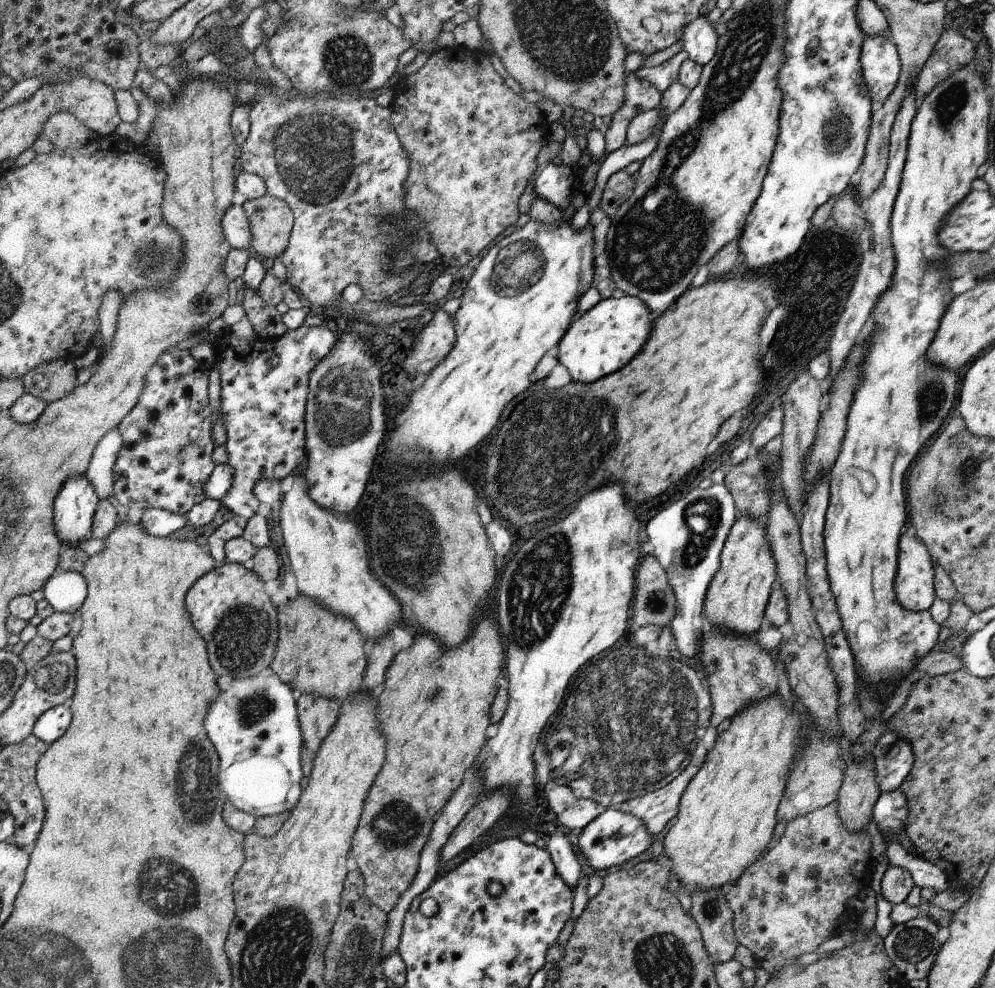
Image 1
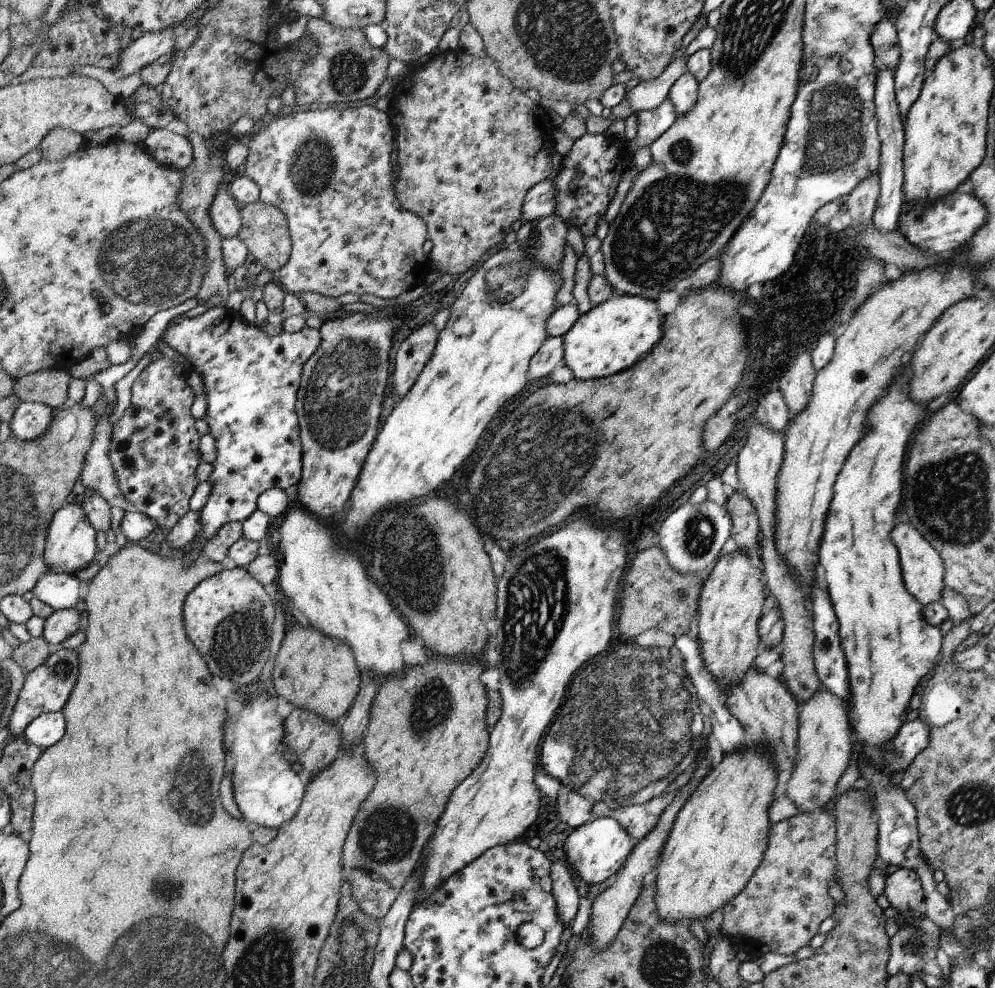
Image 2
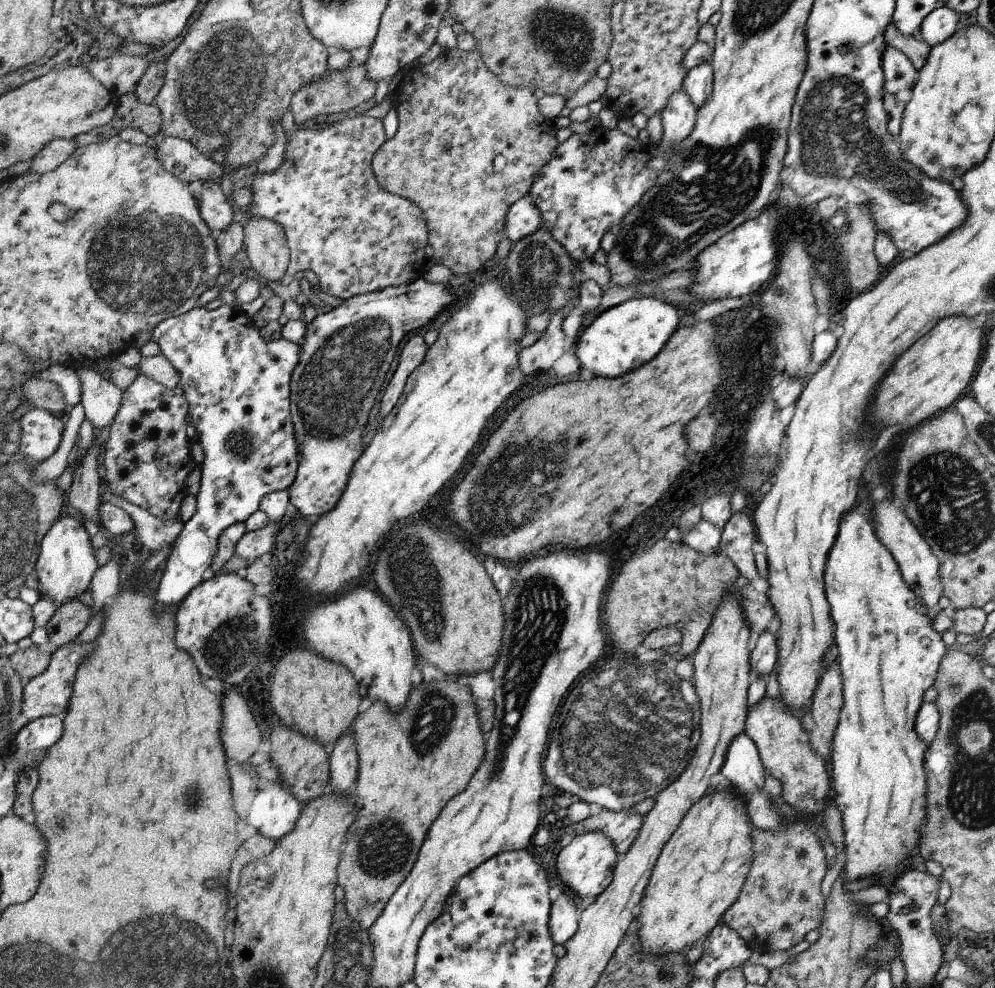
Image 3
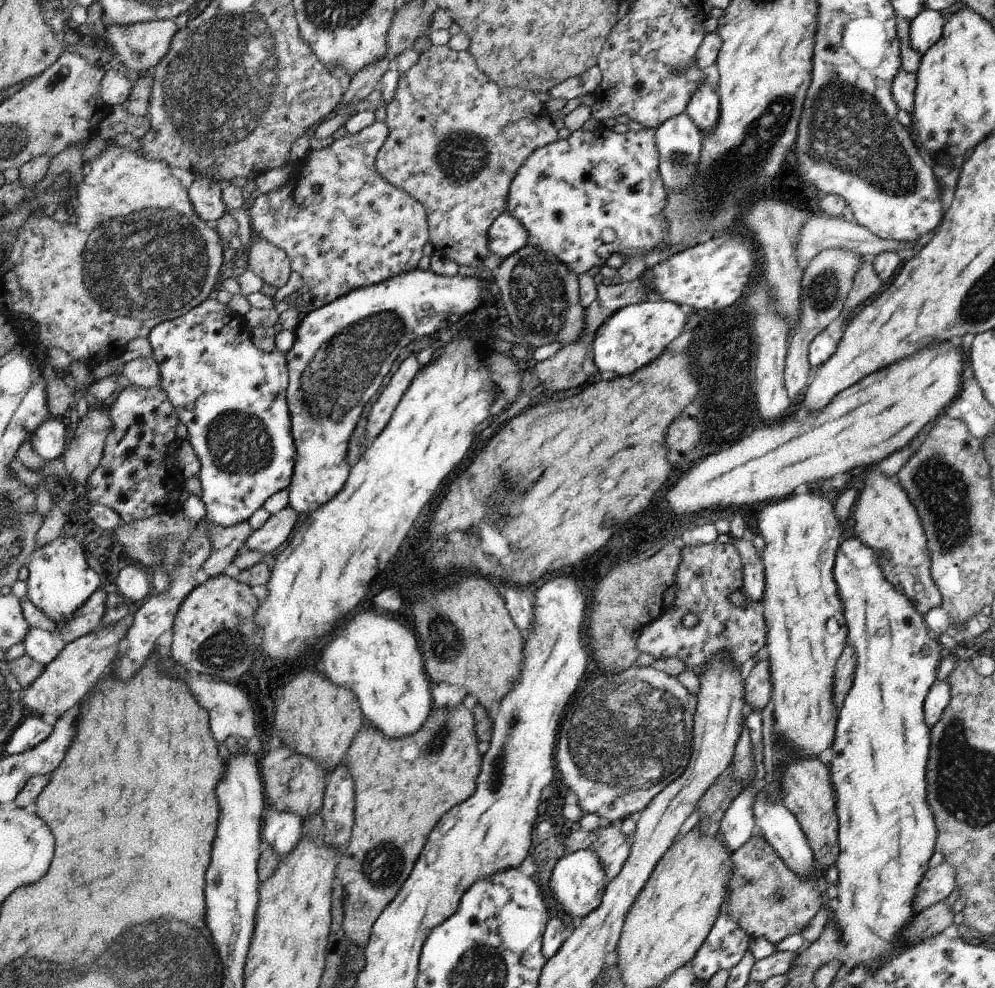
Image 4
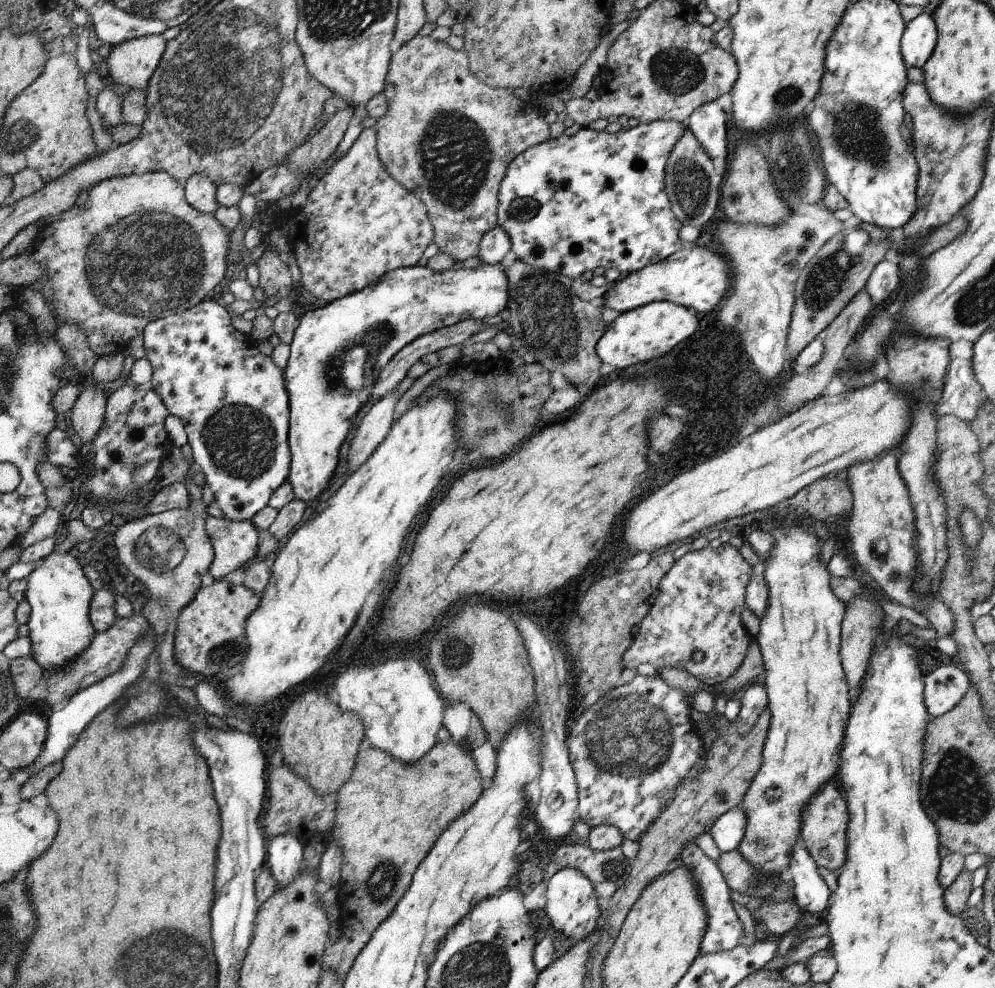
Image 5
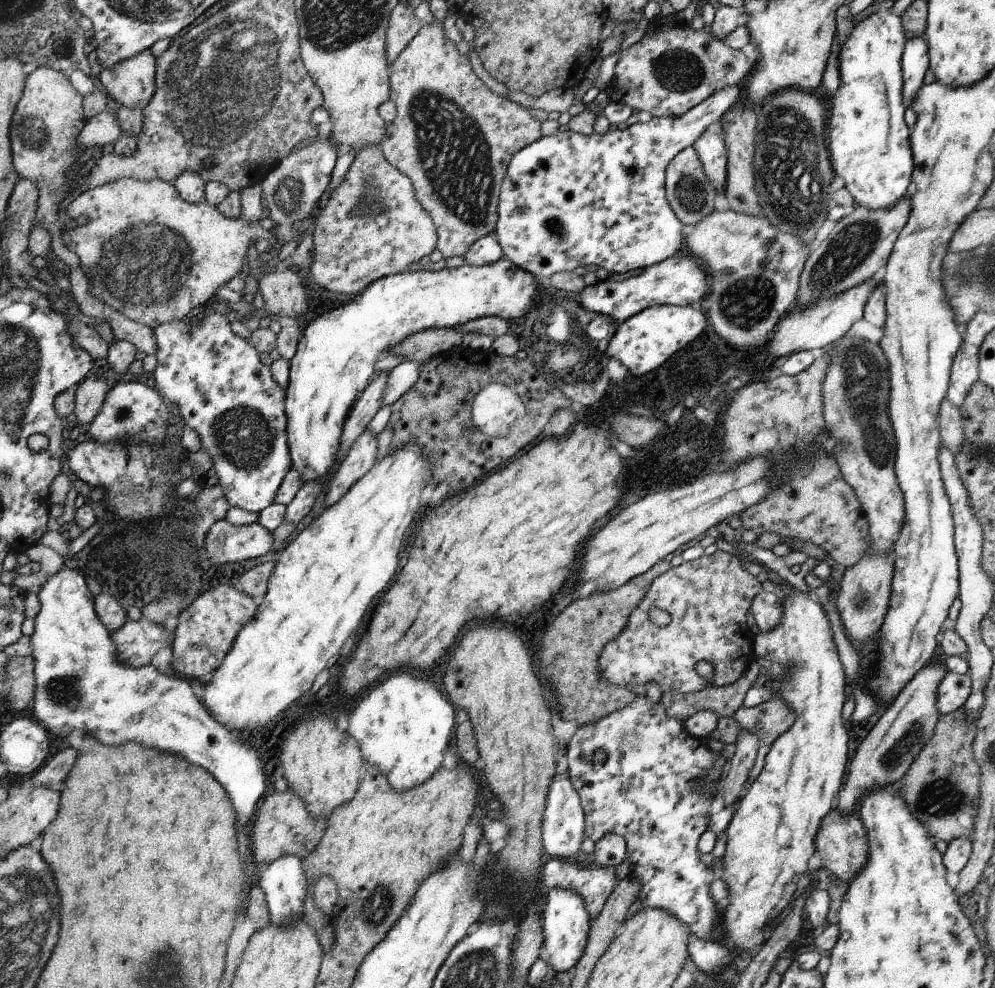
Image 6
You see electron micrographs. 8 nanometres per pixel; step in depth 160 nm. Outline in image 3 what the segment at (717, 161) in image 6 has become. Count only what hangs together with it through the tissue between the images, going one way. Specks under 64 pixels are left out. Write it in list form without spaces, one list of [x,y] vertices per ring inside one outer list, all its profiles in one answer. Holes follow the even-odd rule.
[[[704,61],[696,68],[689,70],[682,90],[698,110],[714,92],[714,70],[711,63]]]

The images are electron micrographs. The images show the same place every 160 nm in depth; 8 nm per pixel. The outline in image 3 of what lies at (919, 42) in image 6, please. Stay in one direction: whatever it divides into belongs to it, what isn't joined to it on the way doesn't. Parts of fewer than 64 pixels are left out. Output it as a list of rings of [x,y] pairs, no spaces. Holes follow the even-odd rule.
[[[947,6],[934,10],[925,18],[918,38],[931,47],[948,40],[958,30],[959,15]]]

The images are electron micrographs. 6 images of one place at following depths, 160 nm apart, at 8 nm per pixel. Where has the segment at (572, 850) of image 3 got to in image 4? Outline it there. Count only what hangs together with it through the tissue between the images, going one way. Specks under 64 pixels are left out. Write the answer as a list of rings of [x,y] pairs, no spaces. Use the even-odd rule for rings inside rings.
[[[582,849],[560,858],[546,880],[554,900],[575,921],[581,921],[593,910],[598,909],[602,904],[603,894],[606,892],[606,870],[602,866],[602,860],[596,851],[588,849]]]

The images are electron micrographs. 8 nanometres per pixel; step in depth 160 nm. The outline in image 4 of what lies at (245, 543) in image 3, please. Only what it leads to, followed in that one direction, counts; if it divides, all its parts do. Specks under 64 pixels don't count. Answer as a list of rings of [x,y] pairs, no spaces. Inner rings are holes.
[[[290,505],[280,510],[266,521],[262,528],[254,529],[243,550],[260,551],[267,555],[282,546],[292,534],[298,520],[298,512]]]

